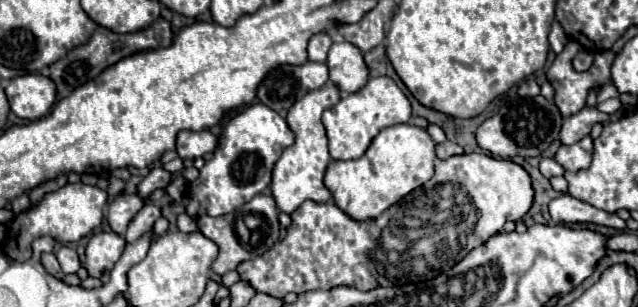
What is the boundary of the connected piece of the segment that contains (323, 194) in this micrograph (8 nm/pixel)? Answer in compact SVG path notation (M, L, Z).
M324 84L322 88L308 92L302 100L294 102L292 108L288 110L286 122L290 130L294 132L294 144L282 152L278 162L274 164L272 172L272 182L270 190L276 200L276 206L280 212L292 214L304 200L314 200L314 202L330 202L332 192L324 186L324 172L330 162L328 154L328 138L326 130L322 126L322 112L326 108L332 108L340 100L340 90L334 84Z

